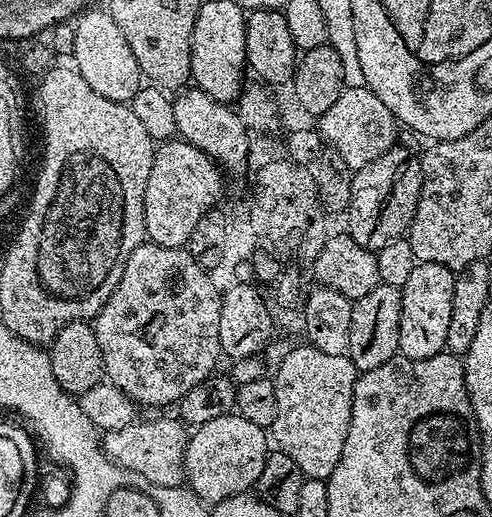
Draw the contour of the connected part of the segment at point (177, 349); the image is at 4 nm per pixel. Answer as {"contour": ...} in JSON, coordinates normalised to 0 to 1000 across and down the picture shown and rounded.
{"contour":[[[293,468],[278,476],[278,484],[270,484],[270,491],[262,491],[262,499],[254,507],[254,522],[246,530],[246,545],[238,545],[230,569],[213,584],[213,592],[201,602],[199,611],[193,613],[189,632],[197,646],[197,669],[205,669],[209,687],[211,729],[238,754],[252,758],[260,772],[274,776],[276,783],[301,781],[307,789],[331,789],[337,781],[362,783],[364,772],[376,762],[384,762],[384,754],[392,754],[392,747],[400,747],[400,739],[425,731],[439,718],[437,702],[449,696],[445,677],[445,584],[449,573],[443,563],[437,567],[437,557],[421,534],[427,532],[386,495],[378,478],[343,480],[327,478],[325,472]]]}

